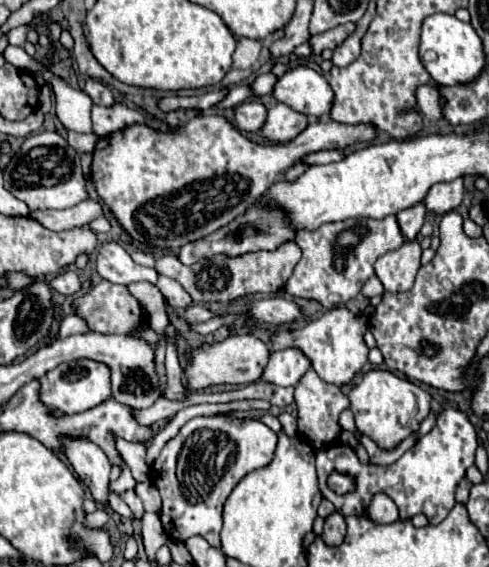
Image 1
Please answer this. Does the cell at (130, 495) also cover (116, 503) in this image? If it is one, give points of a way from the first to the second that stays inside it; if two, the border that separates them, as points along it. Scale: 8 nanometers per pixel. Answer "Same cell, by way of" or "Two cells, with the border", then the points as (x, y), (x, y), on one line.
Two cells, with the border (119, 496), (120, 499), (122, 499), (122, 501), (124, 501), (124, 503), (126, 503), (128, 507), (130, 507), (132, 513), (134, 513), (135, 519)

